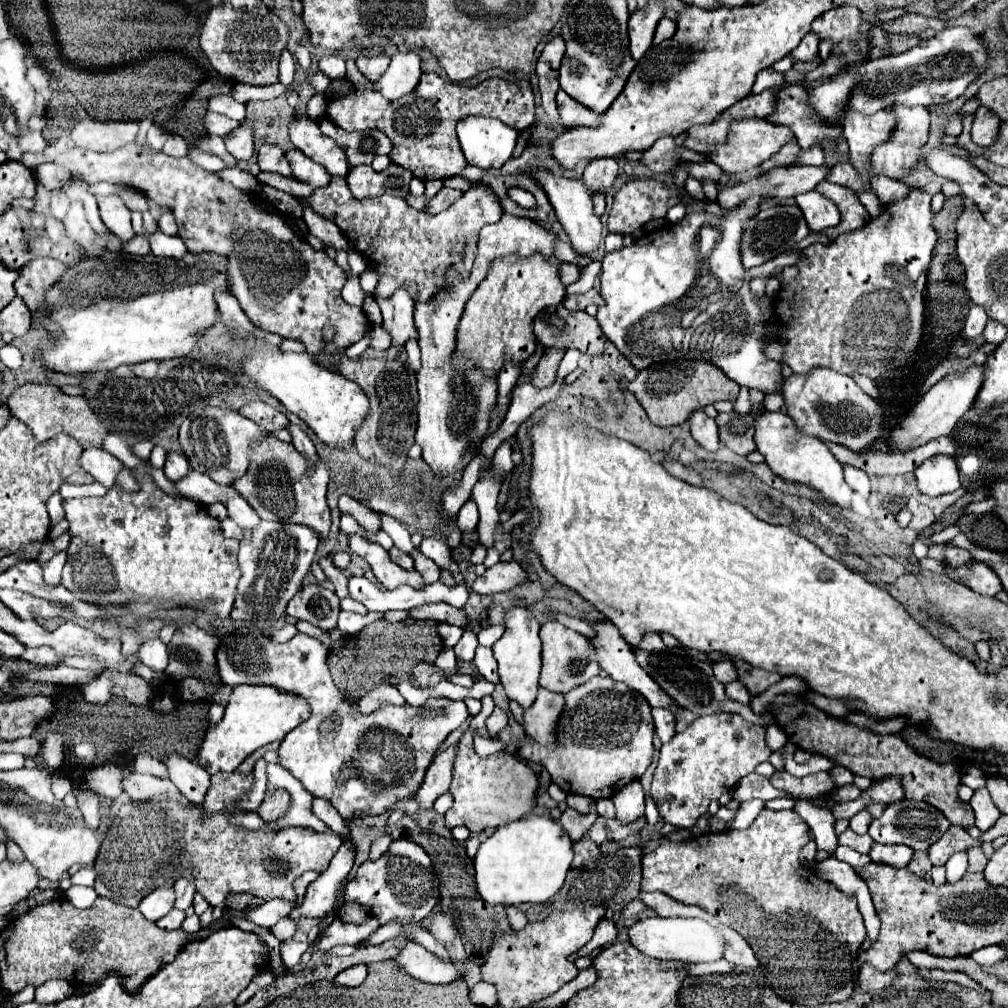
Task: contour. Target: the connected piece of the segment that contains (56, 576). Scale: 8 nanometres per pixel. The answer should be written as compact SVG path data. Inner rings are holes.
M67 551L55 553L45 565L43 565L43 575L45 575L45 583L47 585L59 585L61 581L61 569L67 561Z

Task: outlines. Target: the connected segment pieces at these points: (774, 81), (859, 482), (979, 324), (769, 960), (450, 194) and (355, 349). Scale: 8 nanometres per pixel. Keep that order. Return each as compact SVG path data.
M765 69L765 71L761 71L761 73L757 75L757 81L755 81L753 89L757 89L757 93L761 93L763 89L767 89L767 87L771 87L771 85L779 85L783 79L785 79L783 75L779 75L779 73L771 71L771 69Z
M845 465L845 479L847 479L847 483L857 491L857 493L861 493L861 495L869 495L869 487L867 487L867 475L863 473L863 471L859 471L859 469L855 469L855 467L851 467L851 465Z
M973 305L973 307L969 309L969 315L967 315L967 321L965 321L965 327L963 327L965 337L967 337L967 339L977 339L977 337L983 333L983 329L985 329L987 319L989 319L989 317L987 317L985 309L979 307L979 305Z
M763 809L751 827L743 831L707 833L685 843L663 841L643 857L641 891L663 891L681 903L699 905L735 929L755 951L767 983L779 997L799 1005L845 1001L855 989L853 979L859 973L857 951L865 939L865 925L853 897L813 877L813 871L799 863L799 851L809 841L807 829L807 823L795 811Z
M443 187L443 189L435 195L435 199L431 199L431 203L427 203L425 211L431 213L431 215L441 213L441 211L445 211L455 199L459 199L461 195L463 195L463 193L457 191L457 189L447 189L447 187Z
M369 331L365 333L365 337L363 337L361 341L357 341L357 343L351 345L347 351L343 351L343 355L345 355L347 359L357 359L367 347L369 347Z

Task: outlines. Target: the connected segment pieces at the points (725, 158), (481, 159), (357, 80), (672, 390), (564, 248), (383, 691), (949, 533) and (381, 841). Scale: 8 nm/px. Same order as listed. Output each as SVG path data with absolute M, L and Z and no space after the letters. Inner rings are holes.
M743 119L733 121L731 131L725 145L719 145L717 151L711 151L711 161L717 163L725 173L741 173L749 171L753 167L759 167L763 161L767 161L771 155L775 155L785 143L793 141L795 135L791 129L783 125L773 125L765 119Z
M463 117L457 135L469 165L479 169L503 167L515 149L519 133L493 117Z
M347 61L347 79L349 79L359 91L373 91L373 85L359 73L355 61Z
M681 361L681 365L677 365L677 363L655 363L655 365L639 371L637 377L627 385L627 389L641 403L641 407L645 409L651 423L655 423L659 427L681 425L689 417L691 411L703 409L705 405L711 405L715 401L735 401L739 395L739 385L735 381L727 379L723 375L723 371L719 371L713 363L707 363L707 361Z
M557 239L555 243L555 251L553 255L563 263L574 263L582 267L586 267L587 265L595 261L593 257L589 256L577 257L571 245L559 239Z
M377 685L367 697L361 699L359 705L359 713L361 715L369 715L373 711L377 711L383 705L405 705L405 699L401 697L401 693L395 687L389 685Z
M951 525L951 527L941 529L937 535L931 535L929 539L931 539L931 543L947 543L947 541L951 541L957 533L959 533L959 527L957 527L957 525Z
M381 835L381 837L373 843L373 847L371 847L371 859L381 857L381 855L387 851L389 845L391 845L391 837L389 837L389 835Z

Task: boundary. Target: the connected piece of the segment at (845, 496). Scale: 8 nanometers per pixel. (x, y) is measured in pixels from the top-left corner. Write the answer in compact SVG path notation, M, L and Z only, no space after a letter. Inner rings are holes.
M765 411L755 419L755 443L757 449L763 453L765 463L773 469L775 475L783 477L785 481L795 483L807 483L821 491L825 497L829 497L835 505L849 509L851 507L851 493L853 489L843 479L843 467L833 457L829 447L819 439L797 439L797 443L791 447L791 439L795 437L795 425L789 419L789 415L781 411Z

